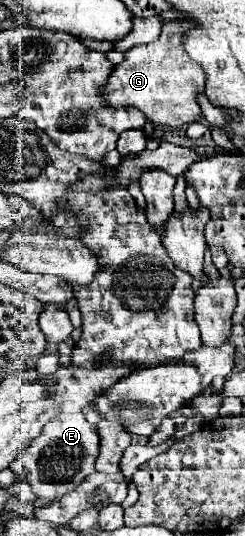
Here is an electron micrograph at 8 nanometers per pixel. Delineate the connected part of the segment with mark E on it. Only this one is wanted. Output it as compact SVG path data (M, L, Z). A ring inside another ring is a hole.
M76 413L76 415L58 415L56 419L52 419L44 427L42 435L36 437L36 441L32 441L26 453L22 453L20 461L24 465L34 495L40 501L50 503L76 489L80 481L84 481L84 477L94 471L98 453L100 453L100 437L96 433L96 427L88 423L82 413Z

